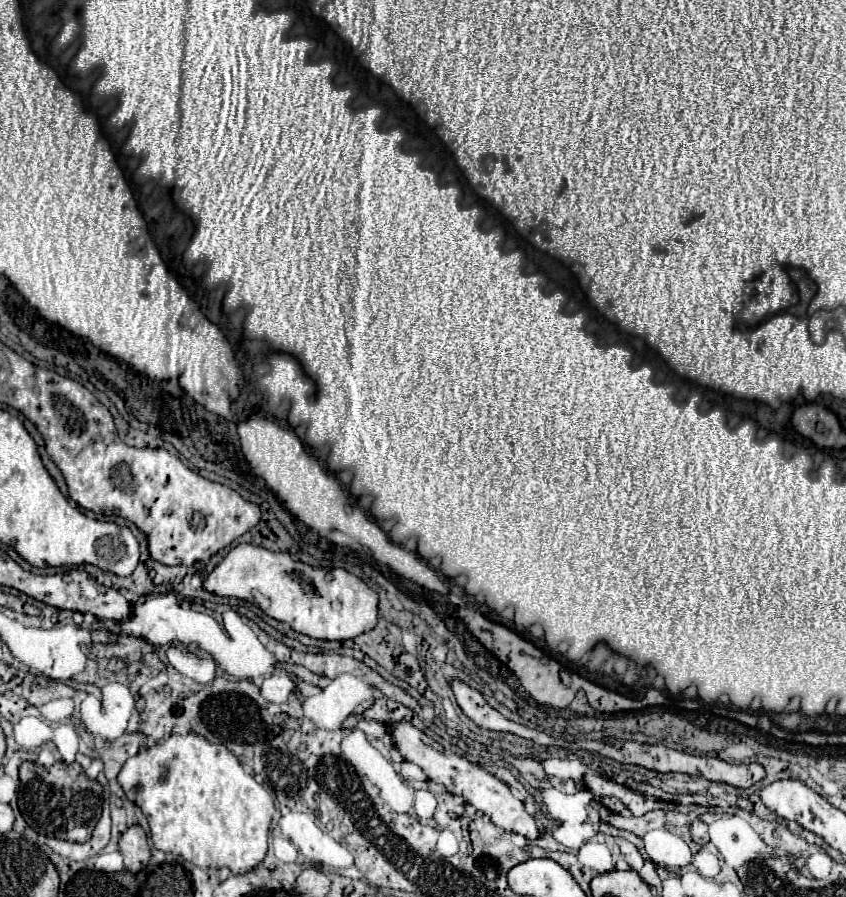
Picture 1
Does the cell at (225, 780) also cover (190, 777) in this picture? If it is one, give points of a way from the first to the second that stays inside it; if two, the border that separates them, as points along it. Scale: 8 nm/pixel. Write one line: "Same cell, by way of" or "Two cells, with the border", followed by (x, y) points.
Same cell, by way of (205, 781)

